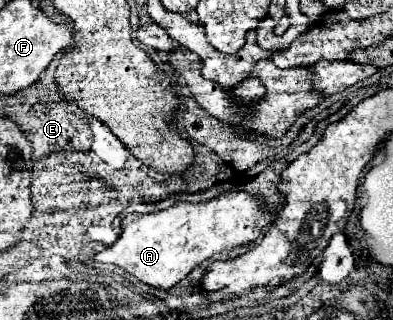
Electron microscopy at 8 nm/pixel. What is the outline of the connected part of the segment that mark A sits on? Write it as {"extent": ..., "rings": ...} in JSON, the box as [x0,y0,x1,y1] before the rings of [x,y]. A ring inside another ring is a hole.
{"extent":[93,191,273,291],"rings":[[[245,191],[225,193],[225,195],[221,195],[213,201],[197,203],[197,205],[175,203],[171,209],[165,209],[165,211],[147,213],[147,215],[135,215],[133,213],[133,215],[123,217],[119,239],[111,247],[107,247],[105,251],[97,253],[93,259],[99,261],[99,263],[111,263],[111,265],[121,267],[123,271],[127,271],[129,275],[133,275],[135,279],[139,279],[141,283],[145,283],[149,287],[169,291],[179,281],[183,281],[197,265],[211,259],[215,253],[231,251],[235,247],[243,247],[243,245],[255,241],[261,235],[263,227],[271,221],[273,221],[273,215],[263,211],[263,203],[259,203],[259,199],[255,195],[249,195]]]}

